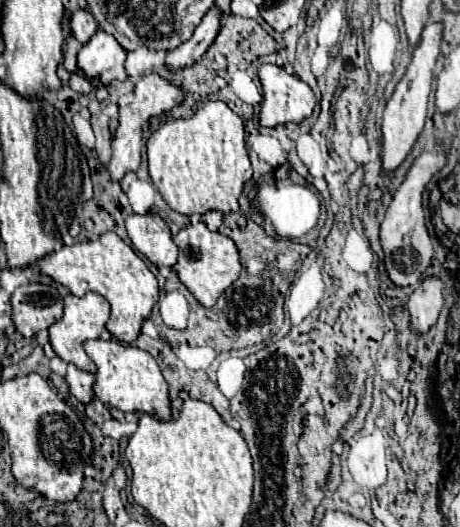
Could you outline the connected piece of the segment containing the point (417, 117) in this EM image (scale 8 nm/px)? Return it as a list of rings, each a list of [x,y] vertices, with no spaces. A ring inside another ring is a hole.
[[[427,24],[425,26],[421,42],[413,50],[411,64],[409,64],[405,76],[401,78],[401,82],[397,84],[393,96],[387,102],[387,108],[383,114],[383,154],[381,154],[385,174],[395,172],[403,164],[403,160],[409,156],[411,148],[415,146],[415,142],[423,130],[425,114],[427,114],[427,100],[429,100],[431,80],[433,80],[433,68],[435,68],[435,62],[439,56],[441,30],[443,30],[441,24]]]

